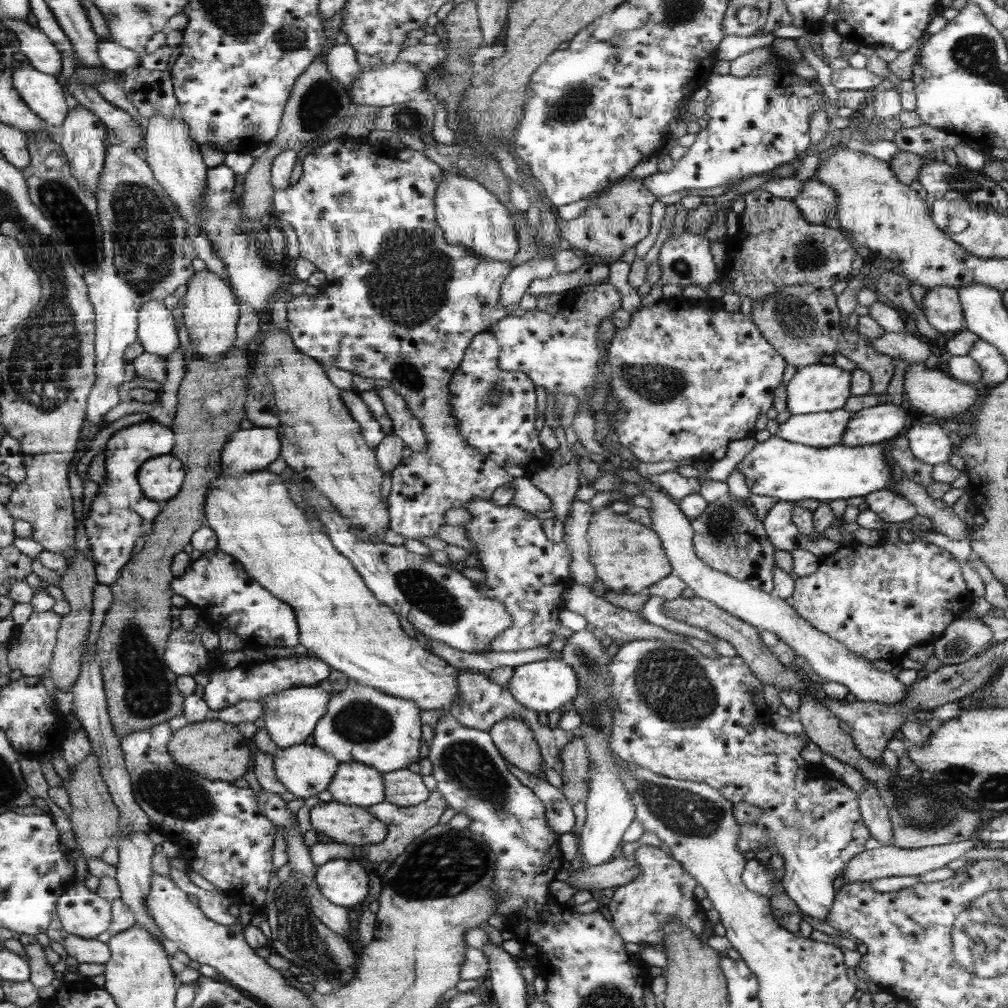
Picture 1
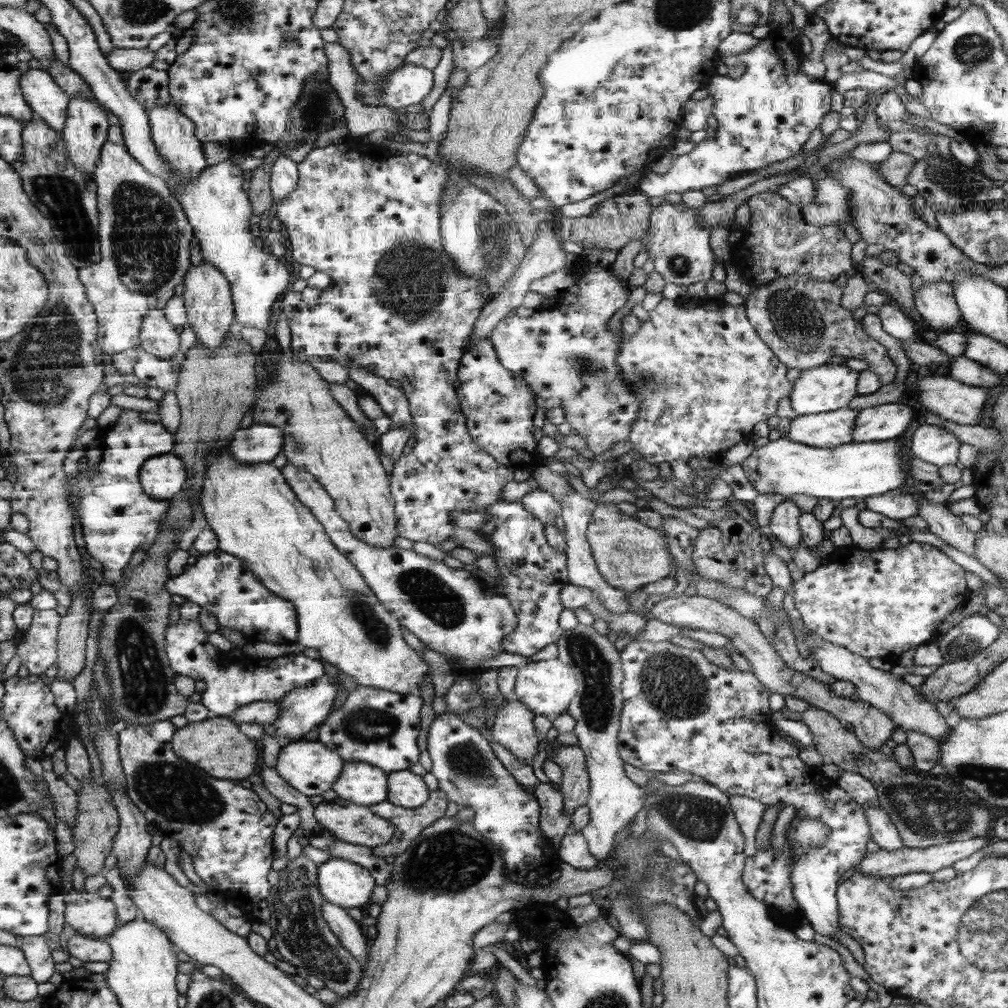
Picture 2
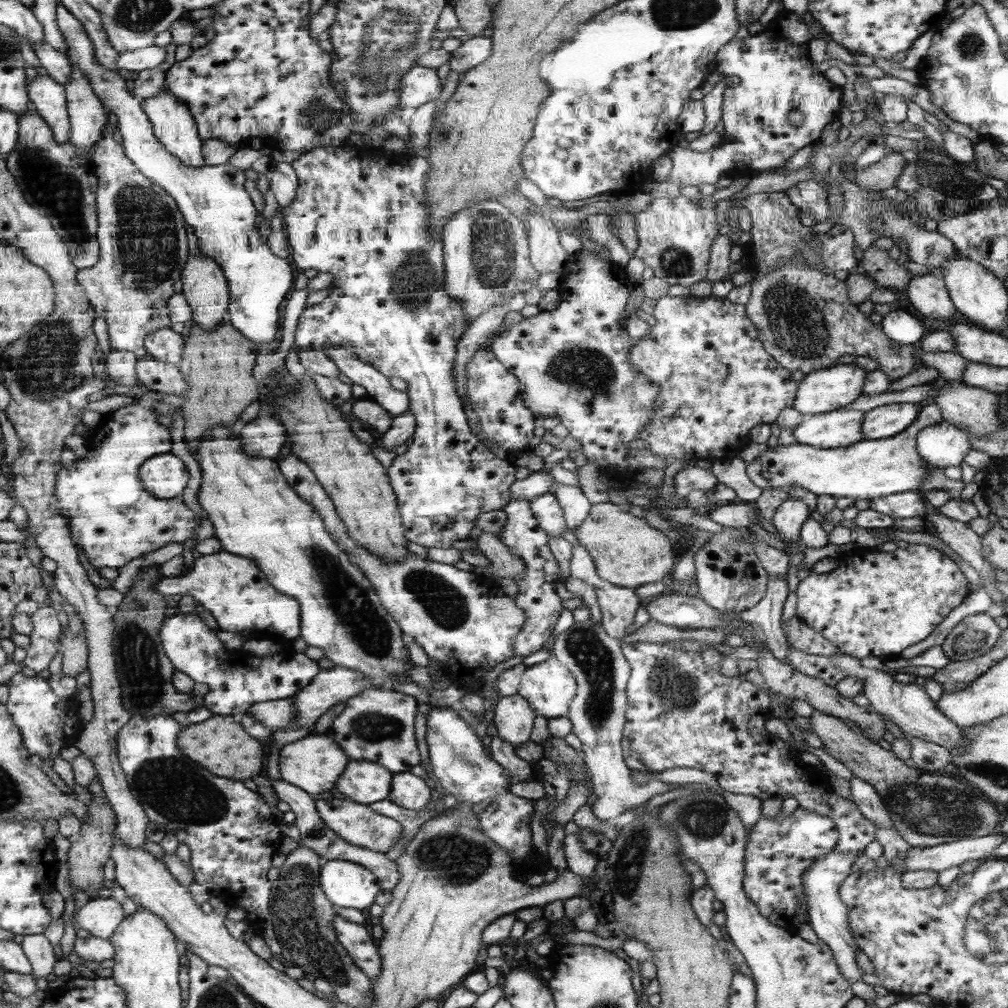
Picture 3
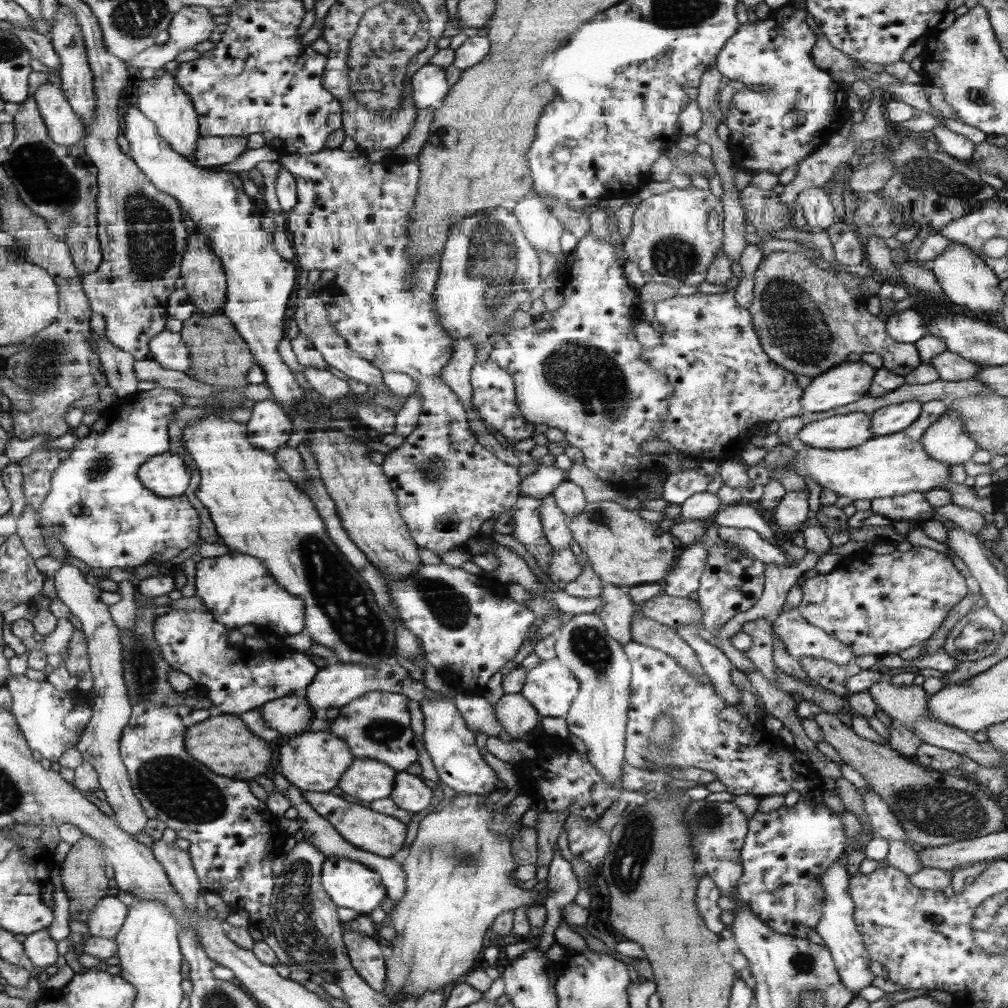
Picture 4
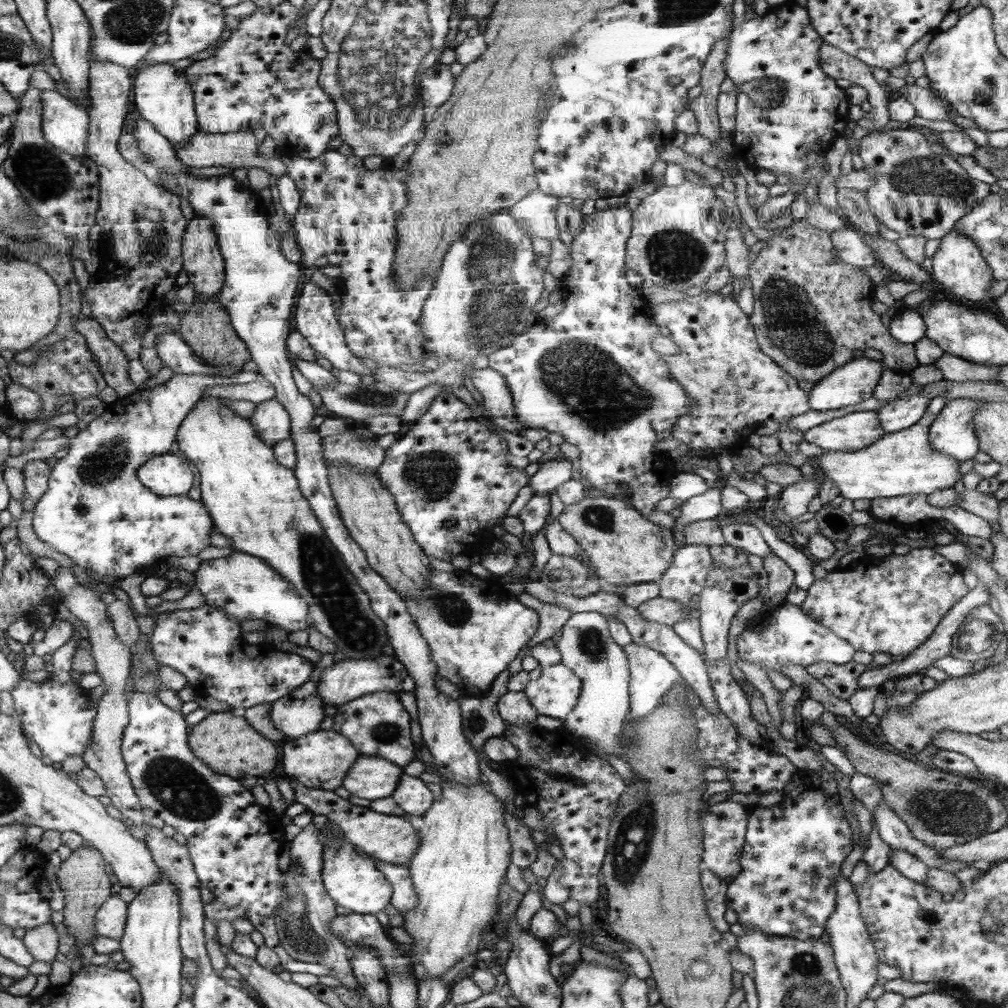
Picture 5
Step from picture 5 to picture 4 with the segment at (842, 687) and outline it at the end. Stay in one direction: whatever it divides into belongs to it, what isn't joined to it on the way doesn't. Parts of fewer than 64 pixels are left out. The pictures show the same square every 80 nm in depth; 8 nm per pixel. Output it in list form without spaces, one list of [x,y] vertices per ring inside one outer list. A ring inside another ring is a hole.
[[[803,656],[798,660],[811,679],[842,698],[849,697],[847,689],[849,678],[861,671],[854,658],[848,664],[838,664],[812,656]]]

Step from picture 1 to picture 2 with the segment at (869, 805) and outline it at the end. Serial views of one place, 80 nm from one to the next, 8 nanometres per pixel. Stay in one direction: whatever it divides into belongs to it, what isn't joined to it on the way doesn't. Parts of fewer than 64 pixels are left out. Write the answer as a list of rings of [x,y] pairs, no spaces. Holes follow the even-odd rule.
[[[871,804],[864,810],[872,833],[872,841],[884,850],[900,850],[904,843],[896,825],[880,804]]]

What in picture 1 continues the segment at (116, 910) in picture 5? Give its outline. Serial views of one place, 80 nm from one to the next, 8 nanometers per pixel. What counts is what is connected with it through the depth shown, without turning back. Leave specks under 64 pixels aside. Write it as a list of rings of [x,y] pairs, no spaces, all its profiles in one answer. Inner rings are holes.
[[[78,882],[58,897],[56,916],[70,934],[96,939],[110,928],[111,902]]]

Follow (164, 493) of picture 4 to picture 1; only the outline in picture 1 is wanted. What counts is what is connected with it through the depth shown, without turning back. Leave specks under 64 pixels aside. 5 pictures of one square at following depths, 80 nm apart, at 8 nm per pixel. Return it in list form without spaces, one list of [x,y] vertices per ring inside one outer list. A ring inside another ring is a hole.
[[[171,453],[148,459],[137,474],[144,494],[165,503],[181,493],[185,482],[184,463]]]

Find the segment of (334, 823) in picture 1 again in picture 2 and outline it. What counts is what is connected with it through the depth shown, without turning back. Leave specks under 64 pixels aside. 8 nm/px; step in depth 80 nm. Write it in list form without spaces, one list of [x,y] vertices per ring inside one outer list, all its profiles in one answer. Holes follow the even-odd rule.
[[[340,798],[333,802],[323,800],[315,805],[314,812],[316,820],[336,838],[371,849],[393,840],[397,830],[393,822],[376,816],[368,806]]]

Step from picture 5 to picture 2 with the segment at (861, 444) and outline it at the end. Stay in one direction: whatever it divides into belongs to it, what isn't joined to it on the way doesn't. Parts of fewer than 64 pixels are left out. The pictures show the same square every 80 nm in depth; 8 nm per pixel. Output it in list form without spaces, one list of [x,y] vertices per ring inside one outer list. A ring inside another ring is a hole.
[[[844,407],[820,414],[798,415],[790,420],[787,439],[818,448],[852,443],[858,413],[858,409]]]

